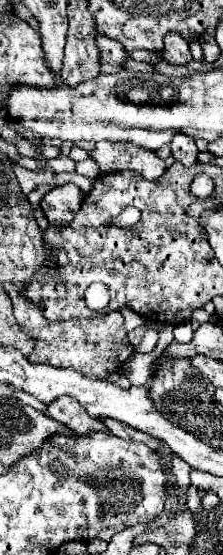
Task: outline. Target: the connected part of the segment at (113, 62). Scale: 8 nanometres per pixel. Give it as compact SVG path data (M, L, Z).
M97 35L97 45L101 47L101 71L103 73L117 73L129 61L129 53L117 41Z

